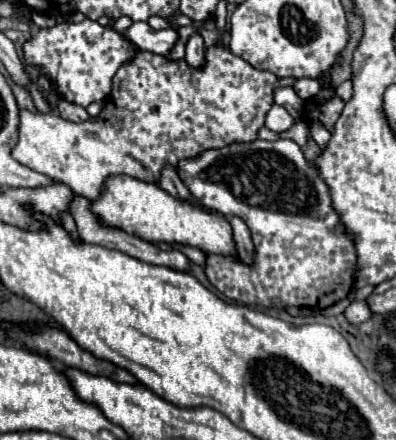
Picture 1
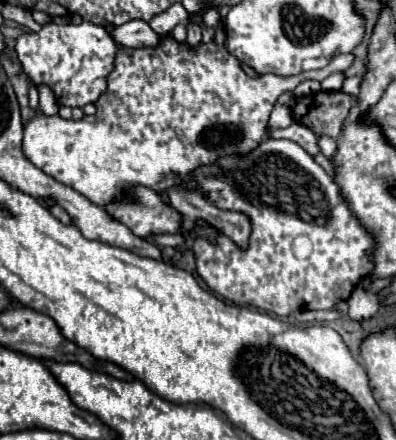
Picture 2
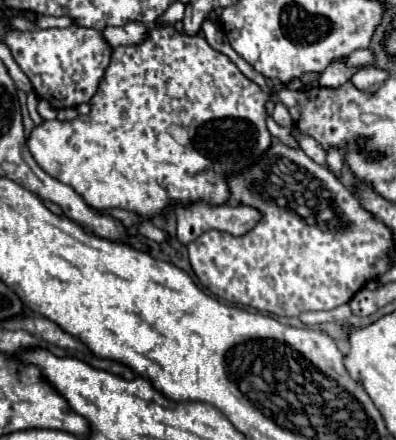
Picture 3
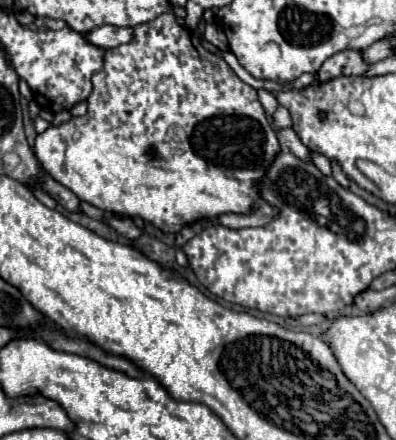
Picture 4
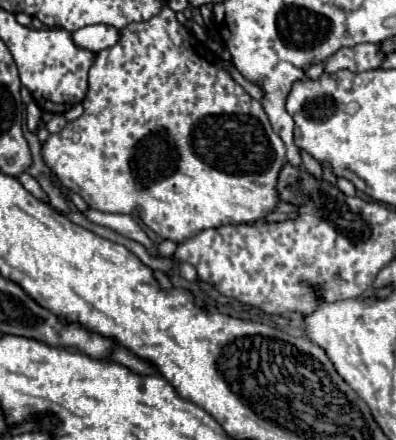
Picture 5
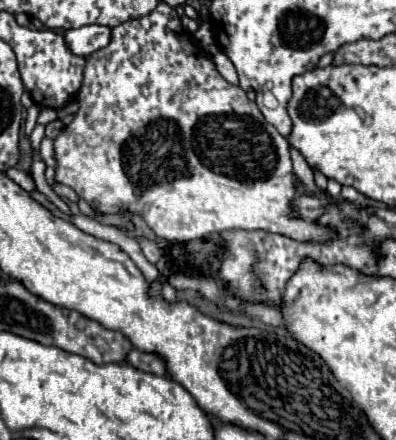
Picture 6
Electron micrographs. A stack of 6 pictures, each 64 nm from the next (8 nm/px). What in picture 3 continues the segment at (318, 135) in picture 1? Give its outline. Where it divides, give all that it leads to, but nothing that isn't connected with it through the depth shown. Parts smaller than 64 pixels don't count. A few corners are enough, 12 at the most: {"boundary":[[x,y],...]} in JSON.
{"boundary":[[338,148],[326,150],[330,170],[338,174],[344,166],[344,156]]}

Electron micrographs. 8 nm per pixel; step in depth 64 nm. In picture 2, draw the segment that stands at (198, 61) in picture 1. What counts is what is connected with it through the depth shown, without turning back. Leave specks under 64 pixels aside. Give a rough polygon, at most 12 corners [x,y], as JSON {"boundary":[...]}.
{"boundary":[[188,24],[188,46],[202,42],[200,24]]}

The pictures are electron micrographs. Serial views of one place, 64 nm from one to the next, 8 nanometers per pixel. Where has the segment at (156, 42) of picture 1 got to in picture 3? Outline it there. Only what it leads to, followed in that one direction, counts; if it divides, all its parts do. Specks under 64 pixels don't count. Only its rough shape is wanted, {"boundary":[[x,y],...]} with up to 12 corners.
{"boundary":[[142,22],[108,26],[104,38],[114,48],[142,44],[148,28]]}

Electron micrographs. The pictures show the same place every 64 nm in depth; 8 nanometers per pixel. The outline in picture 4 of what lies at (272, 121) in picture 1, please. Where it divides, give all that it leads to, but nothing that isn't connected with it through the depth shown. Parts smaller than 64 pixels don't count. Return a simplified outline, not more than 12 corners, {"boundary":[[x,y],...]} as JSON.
{"boundary":[[286,108],[274,112],[276,128],[292,126]]}

